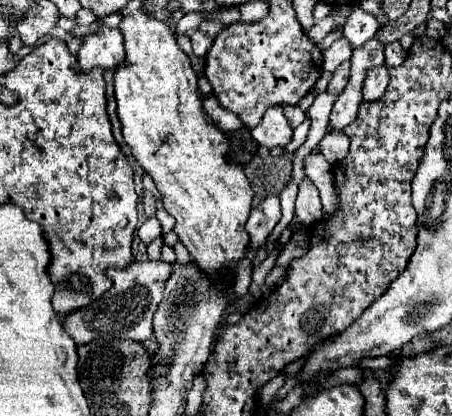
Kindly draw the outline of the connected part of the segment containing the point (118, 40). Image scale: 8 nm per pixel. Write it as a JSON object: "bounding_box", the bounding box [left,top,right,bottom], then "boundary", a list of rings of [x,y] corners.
{"bounding_box":[77,26,125,72],"boundary":[[[103,26],[99,32],[85,36],[77,60],[83,72],[91,72],[93,68],[115,70],[125,60],[121,30]]]}

